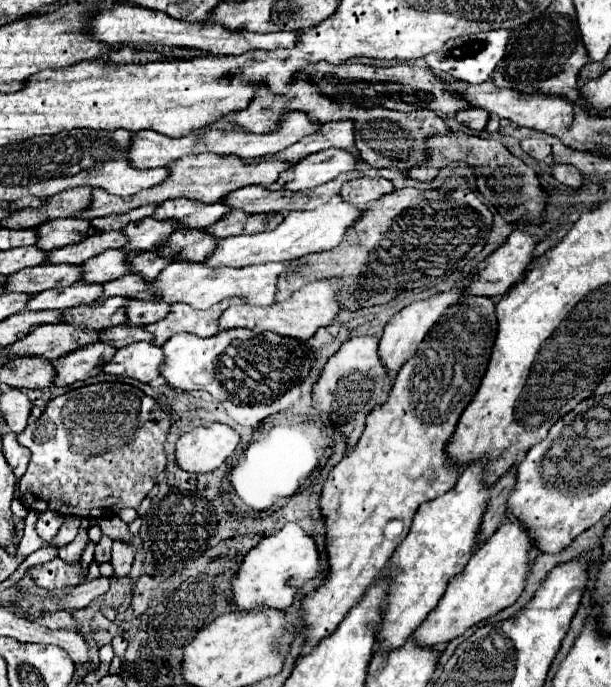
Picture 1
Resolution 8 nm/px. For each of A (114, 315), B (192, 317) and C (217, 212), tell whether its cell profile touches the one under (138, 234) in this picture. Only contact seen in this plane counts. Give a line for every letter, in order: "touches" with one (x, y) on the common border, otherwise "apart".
A: apart
B: apart
C: touches (166, 219)

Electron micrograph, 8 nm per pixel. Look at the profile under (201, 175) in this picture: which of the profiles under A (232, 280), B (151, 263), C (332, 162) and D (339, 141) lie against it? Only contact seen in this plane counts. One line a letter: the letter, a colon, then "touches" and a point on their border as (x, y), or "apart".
A: apart
B: apart
C: touches (280, 175)
D: touches (275, 160)

